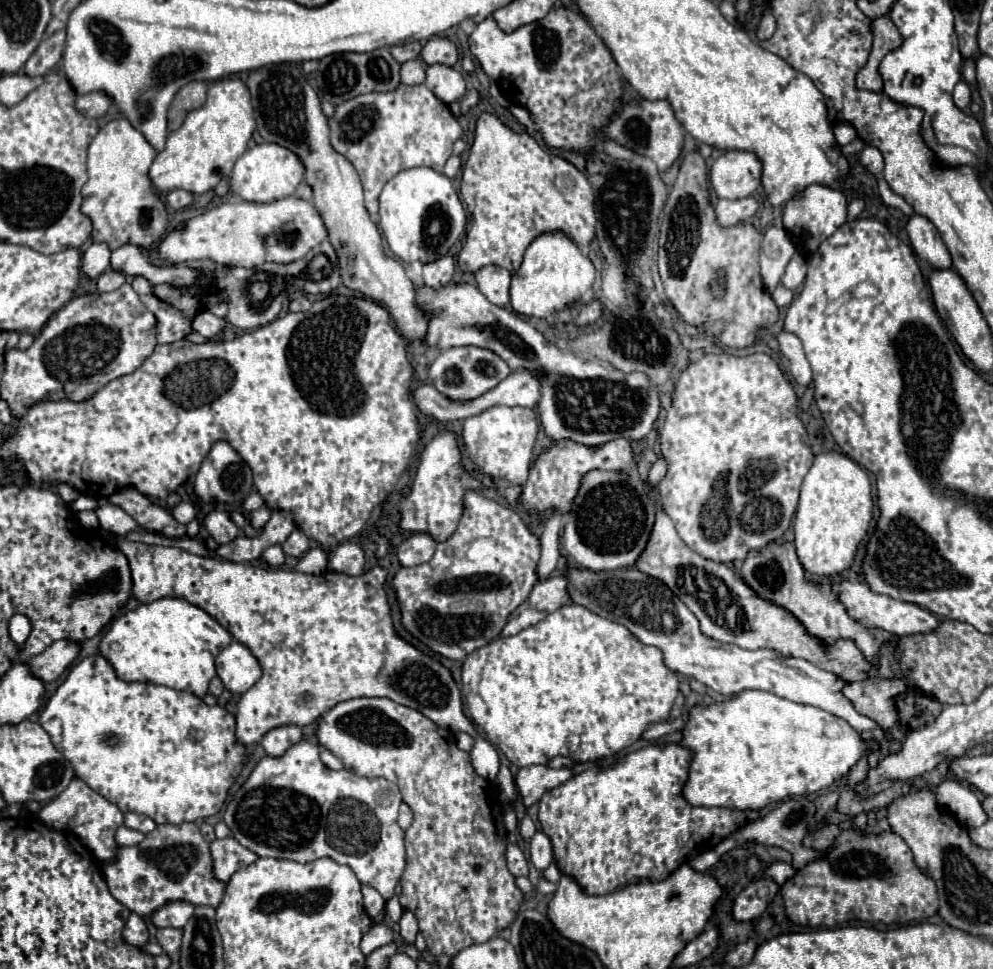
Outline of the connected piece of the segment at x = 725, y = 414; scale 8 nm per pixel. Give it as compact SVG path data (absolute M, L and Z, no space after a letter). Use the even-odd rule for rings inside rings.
M706 354L698 362L690 362L688 368L680 374L680 378L674 386L674 392L672 392L672 406L670 406L670 410L666 414L666 420L664 420L664 426L660 430L660 450L662 450L662 458L668 462L668 472L662 478L662 482L658 484L658 490L660 490L662 510L672 518L680 538L686 542L686 546L690 550L694 550L702 558L708 558L708 560L714 560L714 562L744 560L748 550L764 548L770 540L778 540L786 532L786 528L792 520L792 514L796 512L800 484L802 484L806 472L810 470L810 462L814 460L804 424L800 422L796 410L798 410L796 392L790 386L790 382L784 378L778 364L768 354L750 354L750 356Z

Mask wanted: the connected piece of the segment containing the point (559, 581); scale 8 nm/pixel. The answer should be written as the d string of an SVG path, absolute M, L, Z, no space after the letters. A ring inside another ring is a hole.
M552 576L544 582L538 582L530 592L530 598L526 598L526 602L522 602L522 606L518 606L514 614L510 614L500 636L522 632L526 626L534 626L534 622L540 622L550 612L558 610L568 602L570 596L566 592L566 578Z

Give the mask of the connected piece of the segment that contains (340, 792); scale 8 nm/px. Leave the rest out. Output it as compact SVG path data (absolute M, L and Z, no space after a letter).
M302 740L290 746L286 754L278 758L264 756L256 764L244 786L226 806L224 822L232 836L260 858L286 858L306 864L328 856L338 864L350 866L362 884L376 888L382 898L388 900L394 894L406 864L404 830L396 822L400 804L402 798L396 784L388 782L386 778L364 778L350 770L334 772L322 764L318 744Z

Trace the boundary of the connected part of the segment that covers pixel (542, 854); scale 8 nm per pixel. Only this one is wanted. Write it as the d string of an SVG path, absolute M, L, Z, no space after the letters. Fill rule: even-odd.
M540 830L534 834L534 838L530 842L530 856L532 856L532 864L538 870L546 870L548 864L554 860L550 838L546 838L546 834Z

